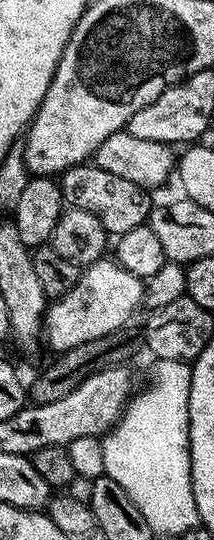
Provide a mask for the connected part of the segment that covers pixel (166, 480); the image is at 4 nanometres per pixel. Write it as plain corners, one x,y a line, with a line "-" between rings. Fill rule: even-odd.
160,360
154,365
155,373
151,376
151,385
138,394
132,395
127,409
118,424
102,437
105,450
105,474
113,478
125,491
131,492
135,488
145,491
159,492
163,504
175,516
187,520
197,513
197,502
193,498
191,485
191,451
189,450
189,386
191,385
191,364
181,360
-
131,424
143,424
131,432
-
147,424
163,424
159,428
159,440
151,433

